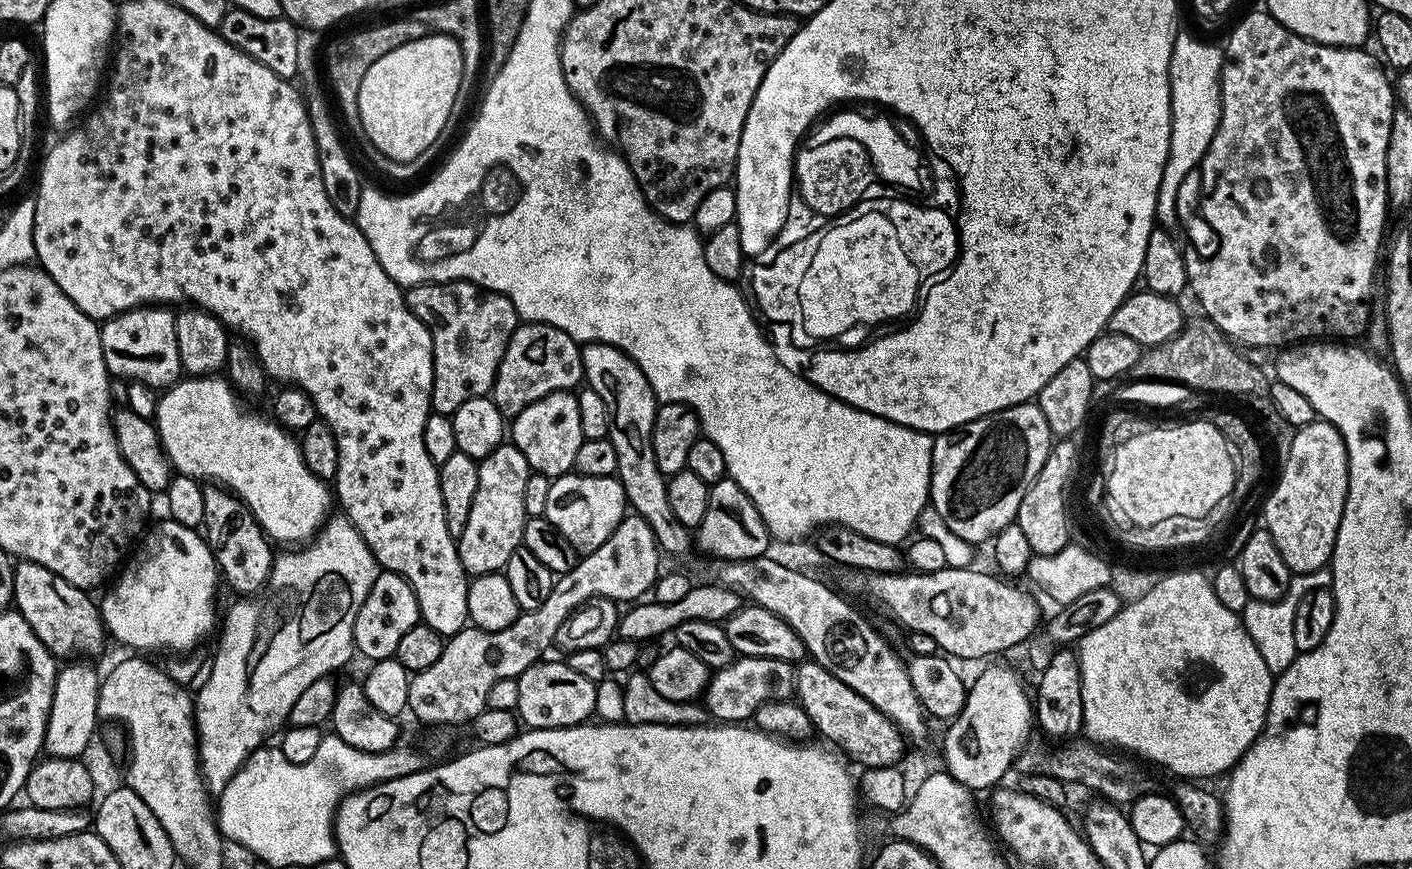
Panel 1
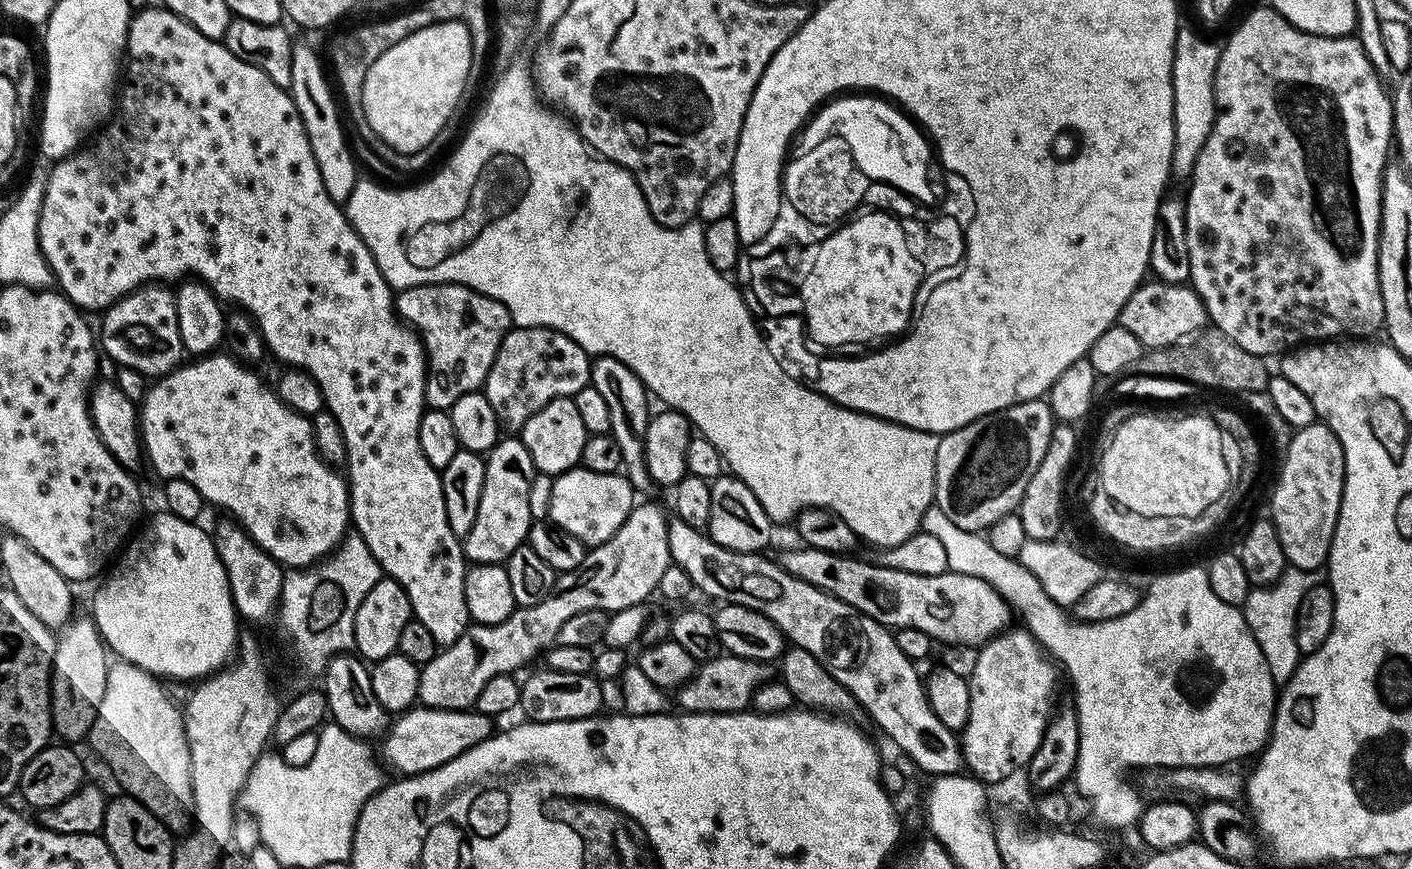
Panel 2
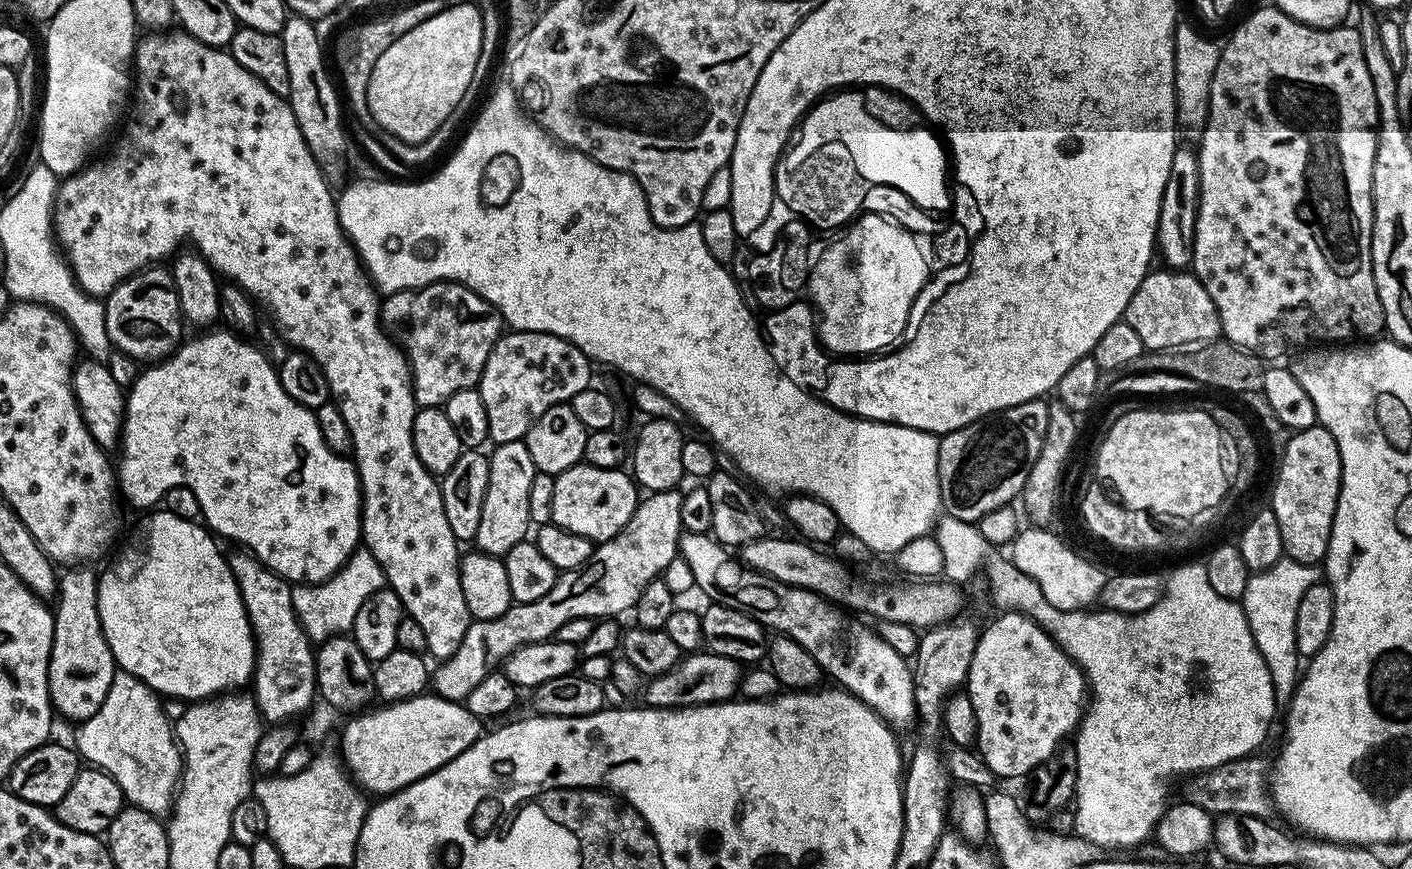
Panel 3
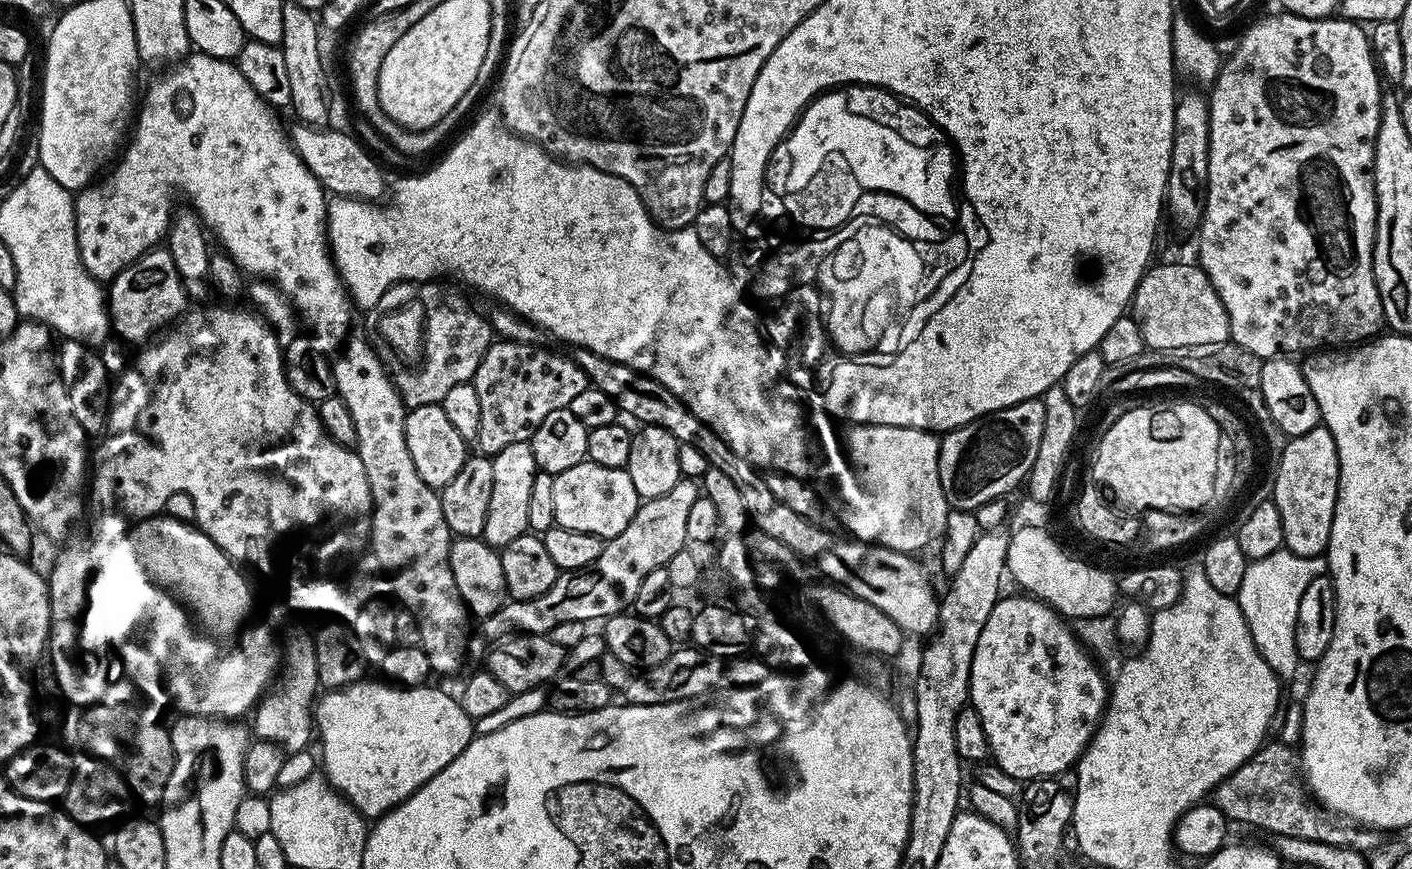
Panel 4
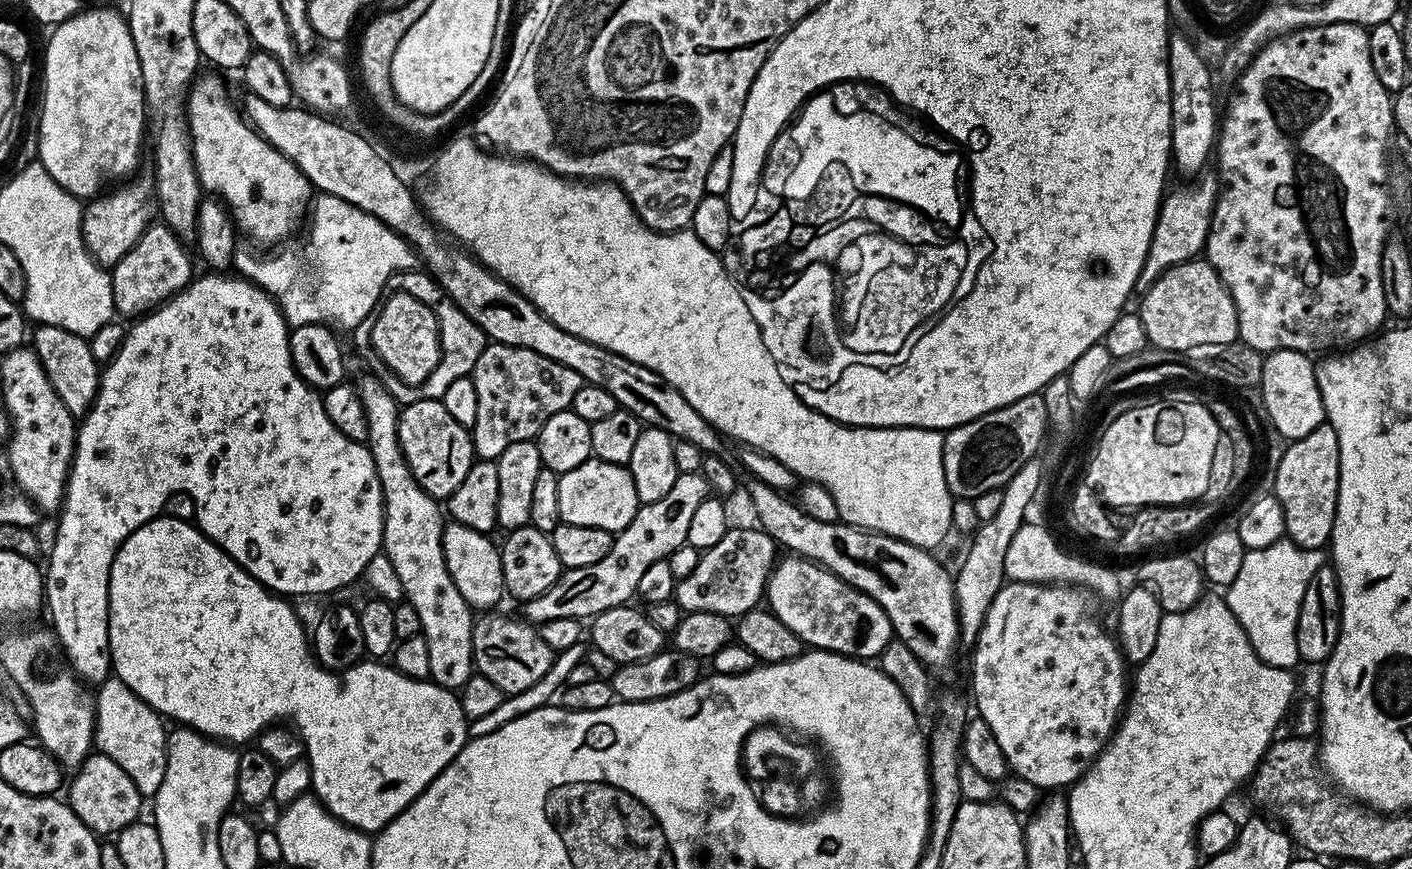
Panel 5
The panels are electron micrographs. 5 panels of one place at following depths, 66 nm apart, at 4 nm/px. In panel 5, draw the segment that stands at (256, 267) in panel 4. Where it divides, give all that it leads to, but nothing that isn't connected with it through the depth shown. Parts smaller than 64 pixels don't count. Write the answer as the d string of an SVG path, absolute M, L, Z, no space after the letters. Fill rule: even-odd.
M200 74L193 79L186 99L186 115L188 133L192 138L192 161L196 164L196 176L200 179L201 189L227 205L237 229L243 235L245 232L250 239L260 244L276 244L286 239L299 226L300 219L301 224L305 219L314 192L298 166L294 166L286 154L274 150L266 138L257 134L256 129L242 115L241 109L232 105L227 86L216 76ZM129 179L123 186L113 187L89 199L84 208L82 238L86 242L88 252L96 259L96 263L106 269L111 269L113 264L117 264L134 247L138 238L154 220L153 181L131 180ZM124 186L125 188L120 188Z

